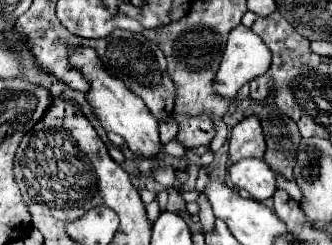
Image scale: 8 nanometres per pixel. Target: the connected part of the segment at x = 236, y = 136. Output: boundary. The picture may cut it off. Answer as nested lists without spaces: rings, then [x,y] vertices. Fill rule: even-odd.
[[[257,115],[245,117],[233,131],[229,139],[229,155],[231,163],[247,157],[263,157],[265,155],[265,137],[261,129],[261,121]]]

